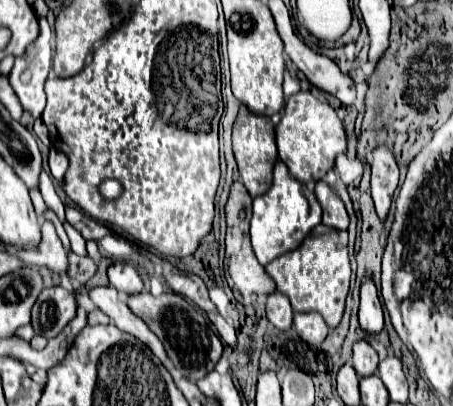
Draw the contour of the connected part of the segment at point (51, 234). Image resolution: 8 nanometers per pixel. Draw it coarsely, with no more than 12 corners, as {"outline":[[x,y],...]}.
{"outline":[[45,221],[37,249],[17,255],[25,263],[67,273],[67,251]]}

